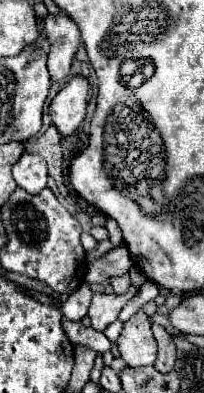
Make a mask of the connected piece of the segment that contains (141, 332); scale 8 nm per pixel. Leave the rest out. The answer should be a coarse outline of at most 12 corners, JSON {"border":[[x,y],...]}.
{"border":[[139,309],[117,339],[129,367],[153,365],[157,343]]}

